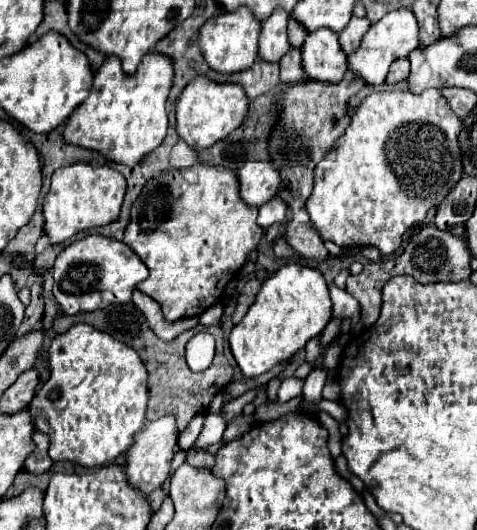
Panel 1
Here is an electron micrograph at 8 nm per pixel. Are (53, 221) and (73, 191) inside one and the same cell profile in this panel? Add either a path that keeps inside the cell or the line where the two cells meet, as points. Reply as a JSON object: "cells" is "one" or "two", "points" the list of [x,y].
{"cells":"one","points":[[58,221]]}

